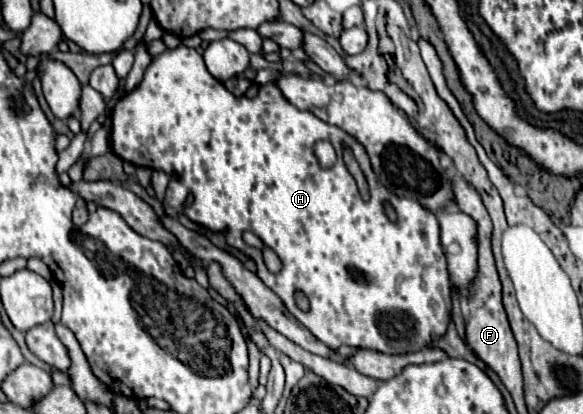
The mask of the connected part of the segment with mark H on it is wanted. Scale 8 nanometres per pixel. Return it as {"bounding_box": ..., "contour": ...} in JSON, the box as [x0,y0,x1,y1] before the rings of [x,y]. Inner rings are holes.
{"bounding_box":[110,46,452,354],"contour":[[[178,46],[174,50],[166,50],[160,56],[156,56],[152,60],[152,64],[148,66],[148,70],[144,74],[144,84],[140,82],[132,92],[128,92],[126,96],[122,96],[116,102],[116,106],[112,110],[110,140],[112,140],[110,146],[112,146],[114,154],[120,156],[122,160],[126,160],[126,162],[130,162],[134,166],[144,166],[144,168],[152,168],[152,170],[164,170],[170,176],[170,182],[168,182],[168,188],[166,188],[166,196],[162,200],[162,206],[164,206],[166,214],[172,216],[172,218],[176,218],[178,214],[184,214],[194,224],[204,226],[204,228],[208,228],[212,232],[224,234],[228,246],[238,248],[240,252],[244,252],[246,256],[250,256],[256,262],[256,276],[282,300],[284,308],[302,326],[306,326],[320,342],[324,342],[328,348],[350,346],[350,348],[362,348],[362,350],[376,350],[376,352],[382,352],[382,354],[408,354],[408,352],[418,352],[418,350],[430,346],[434,340],[438,340],[438,338],[442,338],[446,334],[448,324],[452,322],[452,284],[450,284],[450,276],[448,276],[448,262],[446,262],[446,256],[444,256],[444,250],[442,250],[442,244],[440,244],[440,224],[438,224],[436,214],[428,212],[428,208],[424,208],[422,204],[416,204],[416,200],[408,200],[404,196],[396,196],[388,188],[384,188],[384,184],[380,184],[376,172],[372,172],[372,164],[368,160],[366,148],[354,136],[348,136],[348,132],[344,132],[344,130],[340,130],[336,126],[324,124],[320,118],[312,116],[312,112],[308,112],[308,110],[298,110],[296,106],[292,106],[280,94],[280,90],[274,84],[260,86],[260,92],[258,92],[256,98],[234,96],[230,90],[226,90],[226,86],[220,80],[216,80],[206,70],[202,56],[194,48]],[[320,140],[328,140],[334,146],[334,150],[336,150],[336,164],[330,166],[330,168],[322,168],[318,164],[318,158],[314,156],[314,146]],[[344,146],[352,151],[359,167],[362,168],[362,172],[366,174],[368,188],[370,188],[370,198],[368,200],[362,200],[362,196],[358,192],[358,186],[356,186],[356,180],[352,178],[352,174],[346,168],[343,160]],[[188,194],[192,194],[192,204],[190,206],[186,206]],[[386,200],[398,212],[398,220],[396,222],[390,222],[386,218],[386,214],[384,214],[384,202]],[[246,230],[254,232],[262,240],[264,246],[268,246],[270,250],[274,250],[278,254],[278,258],[282,262],[280,272],[270,272],[268,266],[264,264],[262,250],[246,246],[242,242],[242,232],[246,232]],[[298,292],[302,292],[308,298],[308,302],[310,302],[308,312],[298,308],[298,304],[294,300],[294,296]]]}

